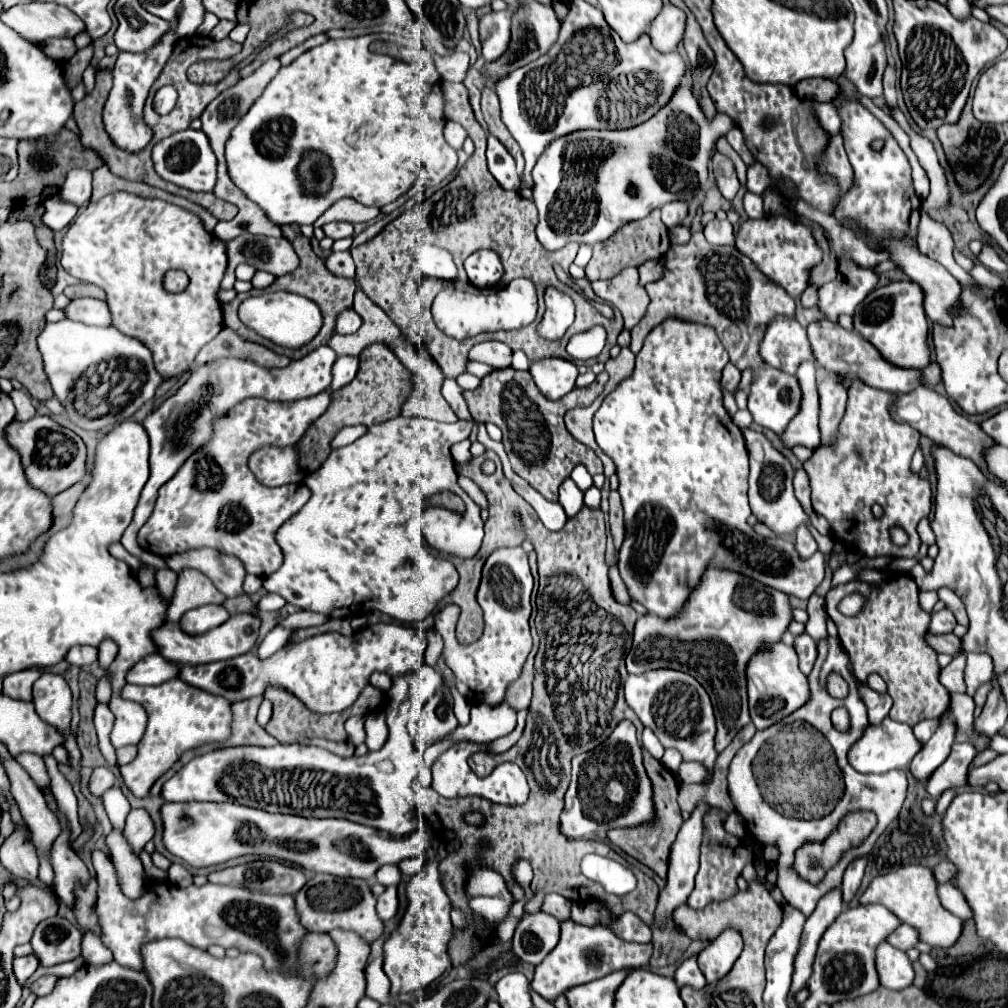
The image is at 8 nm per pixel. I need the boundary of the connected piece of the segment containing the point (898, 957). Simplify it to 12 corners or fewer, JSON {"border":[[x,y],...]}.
{"border":[[892,944],[876,950],[876,970],[888,990],[912,986],[914,968]]}

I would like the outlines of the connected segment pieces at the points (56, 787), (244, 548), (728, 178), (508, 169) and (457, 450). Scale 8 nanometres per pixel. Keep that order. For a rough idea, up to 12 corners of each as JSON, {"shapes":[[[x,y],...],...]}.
{"shapes":[[[52,754],[42,756],[58,808],[70,822],[70,846],[80,834],[78,800],[58,772]],[[330,388],[248,398],[160,488],[138,544],[156,556],[216,548],[264,578],[276,530],[310,500],[246,462],[290,446]],[[720,152],[712,156],[712,172],[726,200],[740,188],[734,164]],[[488,136],[488,170],[504,190],[510,190],[514,160],[504,148],[496,152]],[[470,440],[456,442],[452,456],[458,464],[468,462]]]}

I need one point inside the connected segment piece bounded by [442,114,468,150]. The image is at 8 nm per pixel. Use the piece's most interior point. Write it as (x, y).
(454, 133)

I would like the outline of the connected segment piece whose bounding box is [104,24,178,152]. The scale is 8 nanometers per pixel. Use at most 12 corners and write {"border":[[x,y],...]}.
{"border":[[176,24],[142,54],[120,52],[104,126],[126,152],[152,130],[142,120],[150,86],[178,40]]}

